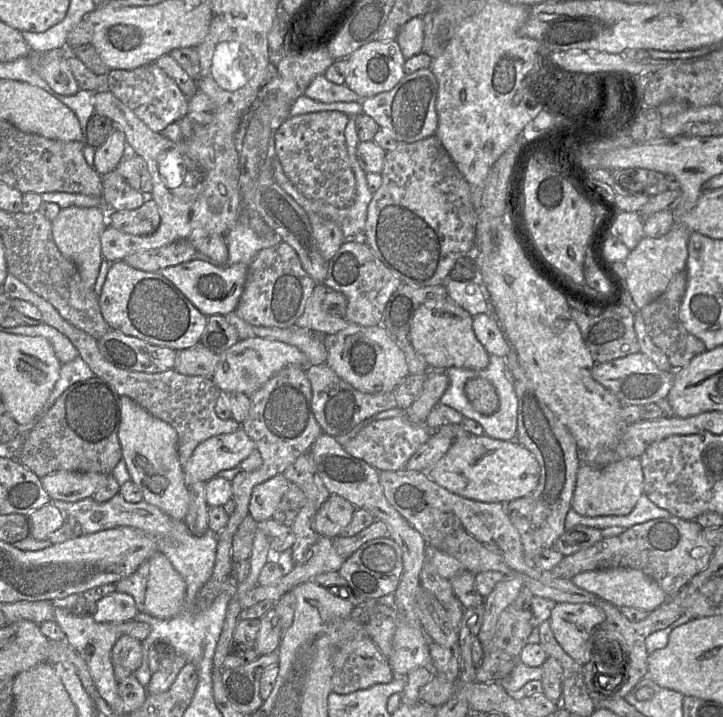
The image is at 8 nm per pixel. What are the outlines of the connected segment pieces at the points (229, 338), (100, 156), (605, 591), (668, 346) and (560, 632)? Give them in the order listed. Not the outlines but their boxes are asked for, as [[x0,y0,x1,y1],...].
[[199,315,239,355],[93,126,128,175],[571,568,667,612],[640,270,707,370],[548,603,605,665]]

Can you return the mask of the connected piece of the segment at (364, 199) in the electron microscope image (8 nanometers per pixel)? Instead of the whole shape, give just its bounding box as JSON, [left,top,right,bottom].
[273,117,373,238]

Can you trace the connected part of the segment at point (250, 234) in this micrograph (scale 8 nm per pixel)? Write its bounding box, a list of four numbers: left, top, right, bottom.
[224,207,282,267]

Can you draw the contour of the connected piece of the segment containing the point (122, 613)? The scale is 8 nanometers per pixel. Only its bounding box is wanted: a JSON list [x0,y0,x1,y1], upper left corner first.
[92,591,138,623]

